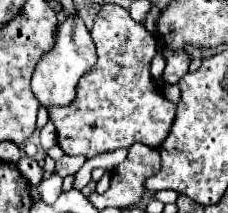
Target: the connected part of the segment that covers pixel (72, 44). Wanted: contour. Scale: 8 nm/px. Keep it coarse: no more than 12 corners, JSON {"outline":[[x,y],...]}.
{"outline":[[80,17],[64,19],[32,93],[50,109],[74,101],[96,59]]}

